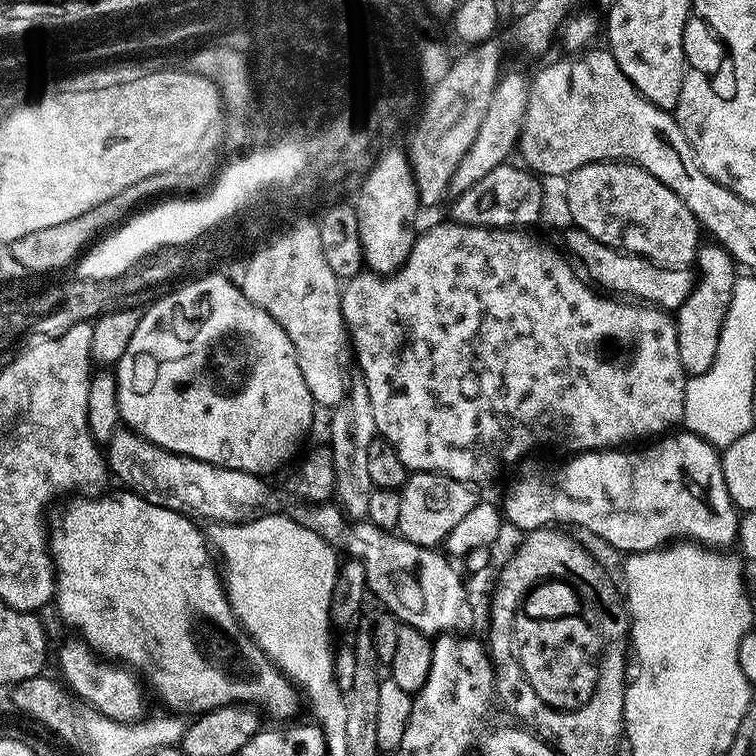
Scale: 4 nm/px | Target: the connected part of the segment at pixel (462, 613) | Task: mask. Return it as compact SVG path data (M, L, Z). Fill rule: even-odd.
M296 502L293 505L290 509L292 519L306 526L306 530L314 530L314 534L321 536L327 544L340 550L345 548L349 557L362 562L369 593L373 597L376 595L401 625L423 632L429 638L469 631L472 604L468 601L463 578L452 565L455 563L443 551L420 548L395 531L369 522L353 523L335 502Z

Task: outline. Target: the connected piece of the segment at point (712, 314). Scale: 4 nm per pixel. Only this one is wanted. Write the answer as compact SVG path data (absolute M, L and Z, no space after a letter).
M708 242L696 253L695 267L700 267L700 276L695 277L690 298L675 309L676 333L678 334L678 358L688 376L706 374L714 366L718 354L718 338L722 334L722 322L726 310L730 310L730 294L734 294L734 282L738 275L732 255L715 242Z

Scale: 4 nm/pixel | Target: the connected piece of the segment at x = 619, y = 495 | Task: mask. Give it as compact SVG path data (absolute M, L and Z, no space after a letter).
M687 430L673 431L652 443L656 442L648 449L636 446L631 450L605 448L578 452L569 455L569 460L560 469L552 468L547 472L544 468L532 468L522 473L513 482L508 492L508 501L502 504L503 519L521 528L524 534L535 528L577 524L623 554L653 552L655 548L669 542L687 540L717 550L731 549L736 544L736 531L740 522L738 509L726 490L720 465L721 453L701 436Z

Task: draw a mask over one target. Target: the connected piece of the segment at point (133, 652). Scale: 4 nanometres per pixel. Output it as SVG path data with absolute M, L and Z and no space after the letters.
M109 491L107 494L94 496L73 495L63 501L63 504L65 503L64 508L58 509L56 513L53 511L47 517L48 552L52 556L52 566L56 574L54 609L56 608L57 614L70 627L77 628L80 631L77 632L79 639L85 640L99 655L113 662L123 662L141 673L144 671L148 675L148 680L146 679L147 687L151 691L153 688L160 695L161 702L168 707L165 709L171 710L173 713L189 714L188 712L192 712L191 714L199 714L201 712L209 712L215 708L221 708L227 704L247 704L255 706L265 717L273 716L276 719L273 721L291 721L295 717L292 715L299 708L302 708L301 693L296 685L272 663L272 659L253 642L251 636L244 631L244 628L238 622L238 618L228 601L228 594L224 591L224 582L221 573L218 571L218 564L214 559L213 549L206 543L206 536L202 531L201 525L195 519L185 516L183 512L175 512L169 508L158 506L135 491L120 491L124 492Z

